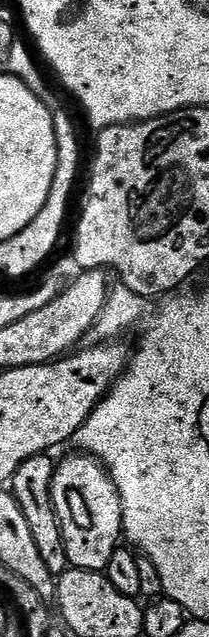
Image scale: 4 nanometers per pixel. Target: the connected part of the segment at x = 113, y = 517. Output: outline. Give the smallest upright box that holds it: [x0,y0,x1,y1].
[52,453,124,572]

